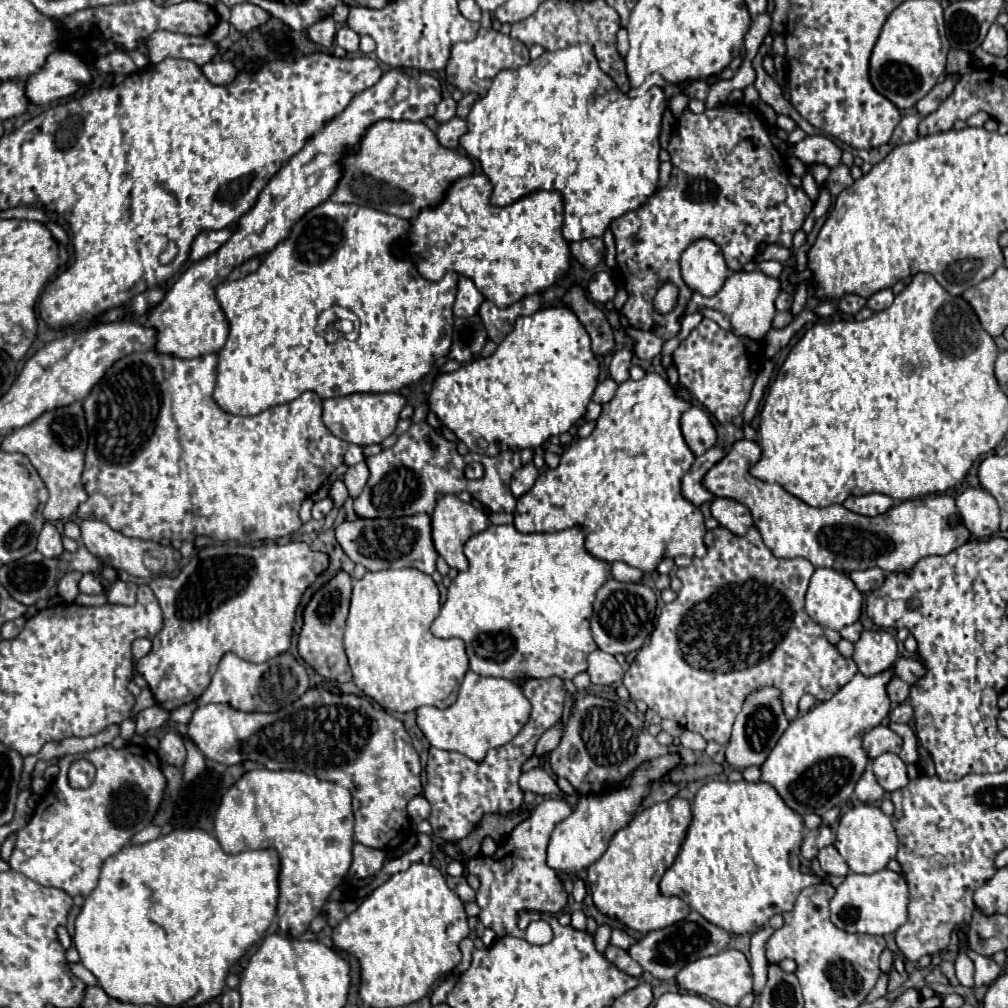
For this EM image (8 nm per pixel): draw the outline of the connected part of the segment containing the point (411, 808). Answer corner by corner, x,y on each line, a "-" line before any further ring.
423,795
413,797
409,801
409,805
407,805
407,813
409,813
409,817
411,817
413,823
421,823
423,819
427,819
429,817
429,811
431,811
429,801

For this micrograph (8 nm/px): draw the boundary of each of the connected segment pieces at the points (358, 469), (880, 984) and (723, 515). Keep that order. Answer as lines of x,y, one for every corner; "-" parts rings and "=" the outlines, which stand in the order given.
357,463
353,467
347,469
347,473
343,475
343,483
349,491
349,497
359,497
359,493
363,491
365,483
367,483
367,477
369,477
369,469
365,463
=
881,975
881,979
875,985
875,989
865,997
865,1001
869,1003
869,1001
875,1001
875,999
879,999
883,995
887,995
887,975
=
715,497
713,503
711,503
711,513
719,521
719,525
727,527
731,533
735,533
739,537
745,535
747,529
753,525
751,511
735,499

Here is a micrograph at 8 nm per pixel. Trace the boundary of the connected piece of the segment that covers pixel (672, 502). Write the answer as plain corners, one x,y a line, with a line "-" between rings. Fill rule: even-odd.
647,373
643,379
639,381
633,381
633,379
627,379
619,385
615,397
603,405
603,411
595,423
595,429
589,437
585,439
579,439
575,441
563,455
561,455
561,463
557,469
543,469
541,475
537,477
535,485
523,495
517,499
517,509
515,509
515,529
521,531
521,533
539,533
539,531
561,531
561,529
569,529
569,527
585,527
587,529
587,539
585,539
585,547
591,555
595,555
597,559
603,559
603,561
623,561
631,567
637,567
645,573
651,573
655,571
655,567
659,565
659,561
663,557
677,557
677,555
687,555
687,557
703,557
707,553
707,547
705,547
705,525
703,525
703,515
699,511
699,507
695,507
691,501
687,501
683,495
681,495
681,477
691,469
693,461
695,461
695,455
693,451
687,447
685,439
683,439
683,433
681,433
681,415
691,407
691,403
683,397
679,397
675,393
675,389
669,385
669,381
659,375
659,373

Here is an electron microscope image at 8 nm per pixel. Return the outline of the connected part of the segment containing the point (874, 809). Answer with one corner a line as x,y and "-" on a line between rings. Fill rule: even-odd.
863,803
863,805
851,807
839,821
835,849
843,855
843,859
847,861
847,865
853,873
871,875
871,873
885,869
887,863
891,859
895,859
897,845
899,843
897,843
897,835
895,835
895,829
891,825
891,819
877,805

